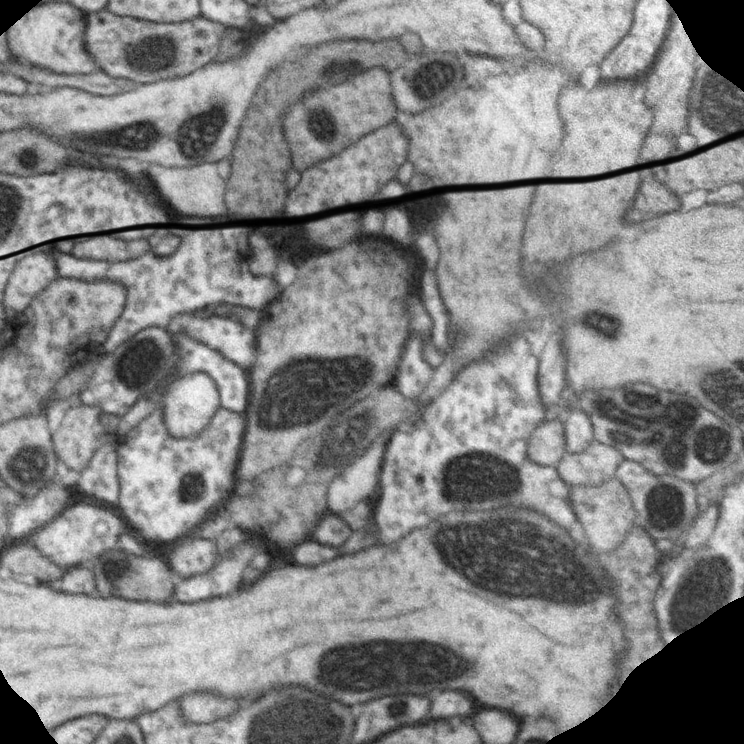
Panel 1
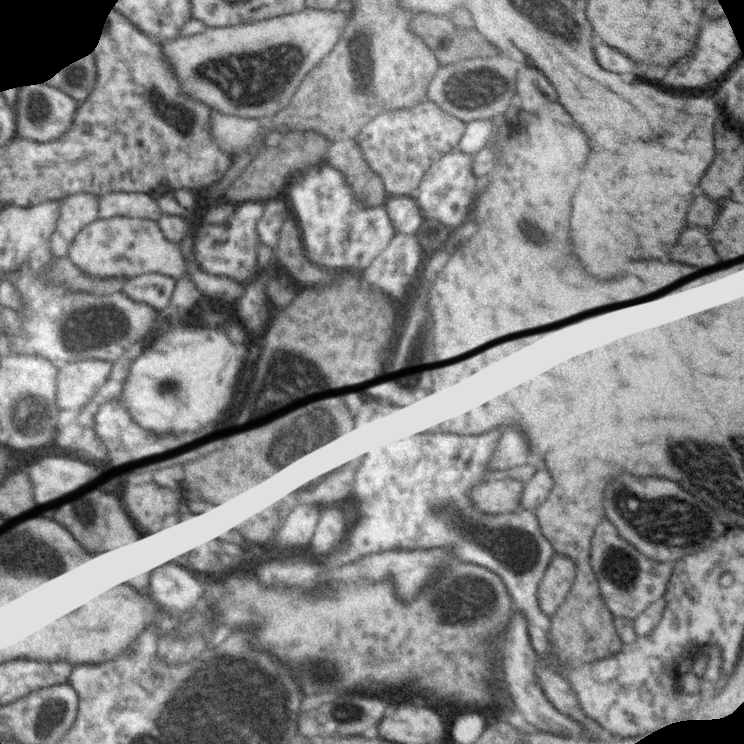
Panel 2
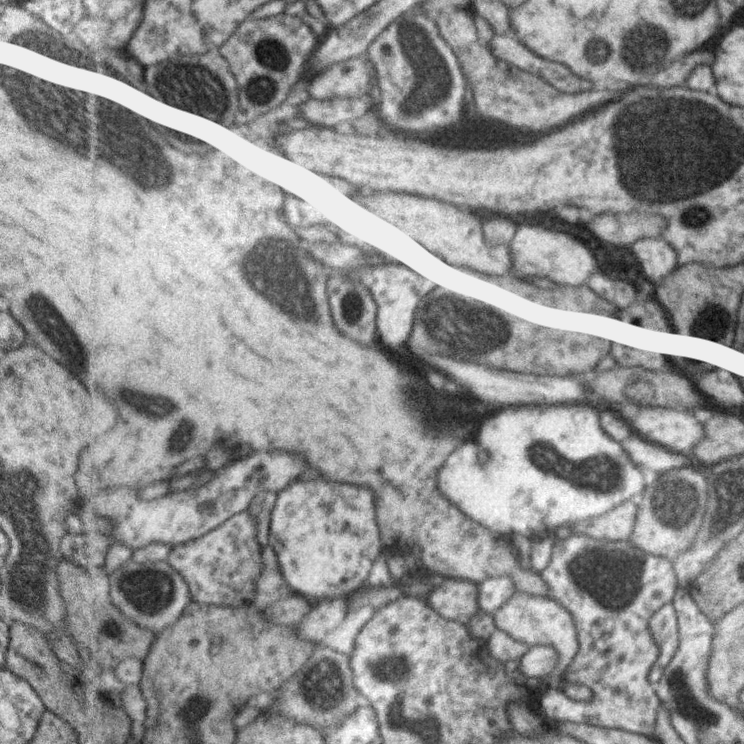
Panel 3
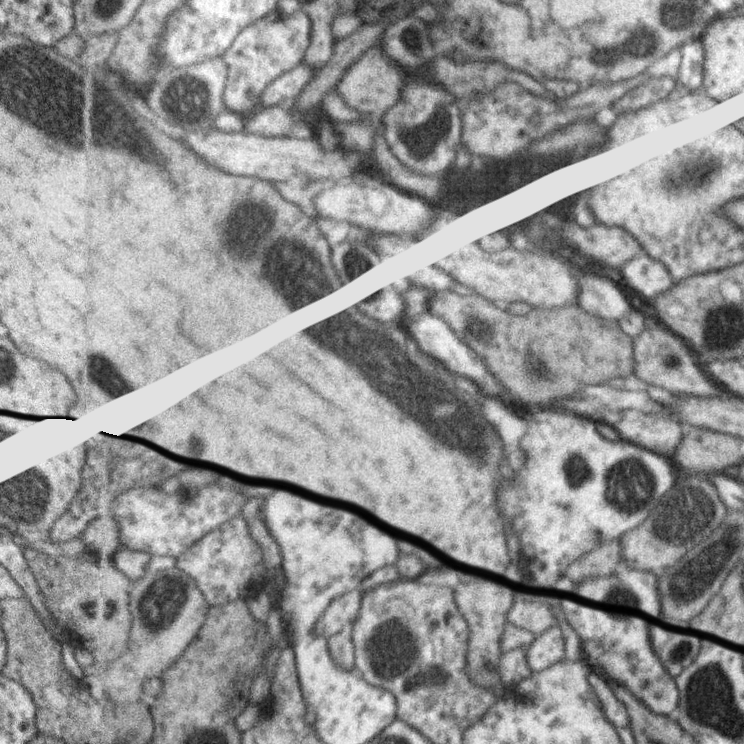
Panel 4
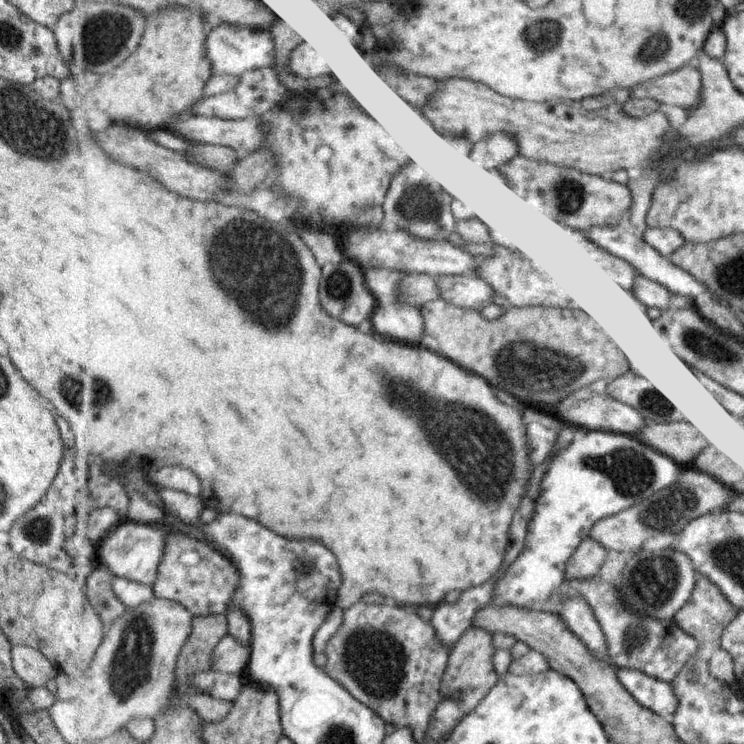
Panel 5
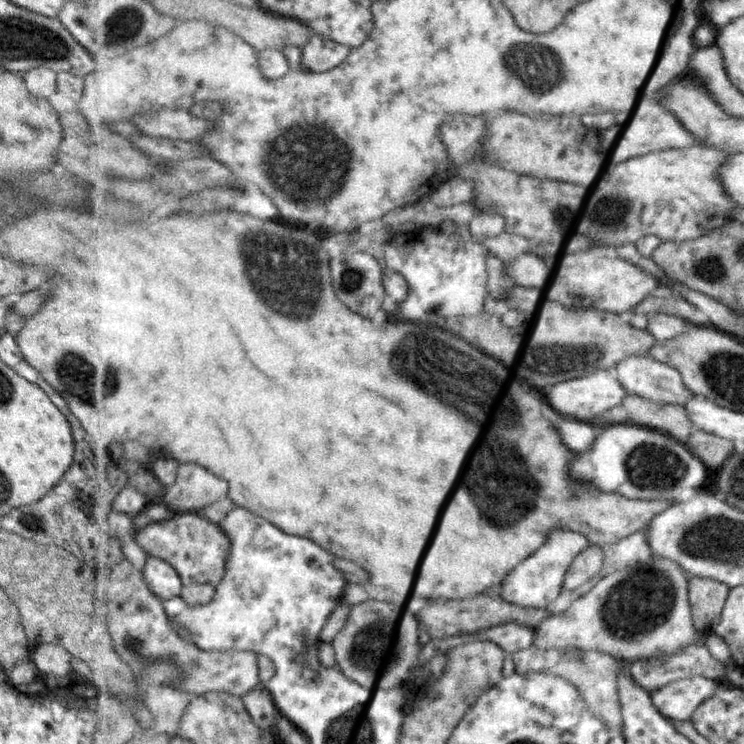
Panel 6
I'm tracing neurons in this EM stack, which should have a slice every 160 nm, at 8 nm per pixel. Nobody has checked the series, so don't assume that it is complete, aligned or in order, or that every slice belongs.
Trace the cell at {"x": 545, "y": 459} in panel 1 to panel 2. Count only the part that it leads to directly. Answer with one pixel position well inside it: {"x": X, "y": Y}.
{"x": 496, "y": 497}

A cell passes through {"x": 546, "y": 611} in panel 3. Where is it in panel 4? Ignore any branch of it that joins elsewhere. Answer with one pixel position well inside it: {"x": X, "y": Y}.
{"x": 536, "y": 617}

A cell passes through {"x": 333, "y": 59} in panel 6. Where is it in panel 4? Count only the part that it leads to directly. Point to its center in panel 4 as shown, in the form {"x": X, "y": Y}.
{"x": 268, "y": 48}

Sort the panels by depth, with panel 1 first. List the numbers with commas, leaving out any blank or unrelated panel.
1, 2, 3, 4, 5, 6

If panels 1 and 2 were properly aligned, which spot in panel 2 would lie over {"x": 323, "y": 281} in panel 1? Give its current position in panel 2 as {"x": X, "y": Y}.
{"x": 339, "y": 280}

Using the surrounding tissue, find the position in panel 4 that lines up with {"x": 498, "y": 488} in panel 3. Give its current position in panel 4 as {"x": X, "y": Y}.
{"x": 504, "y": 502}

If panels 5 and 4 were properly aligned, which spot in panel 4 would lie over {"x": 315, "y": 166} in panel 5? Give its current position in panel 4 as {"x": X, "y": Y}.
{"x": 320, "y": 146}

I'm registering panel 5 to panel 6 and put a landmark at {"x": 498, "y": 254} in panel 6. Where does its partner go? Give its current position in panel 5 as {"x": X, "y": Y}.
{"x": 473, "y": 265}

